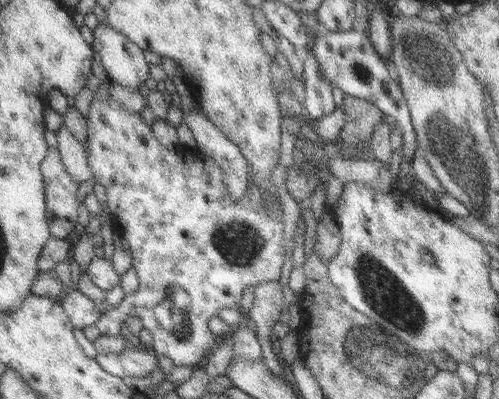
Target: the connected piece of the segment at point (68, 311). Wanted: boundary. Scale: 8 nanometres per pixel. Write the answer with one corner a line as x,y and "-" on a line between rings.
69,290
61,298
61,307
68,322
78,330
94,325
101,315
99,306
78,290

